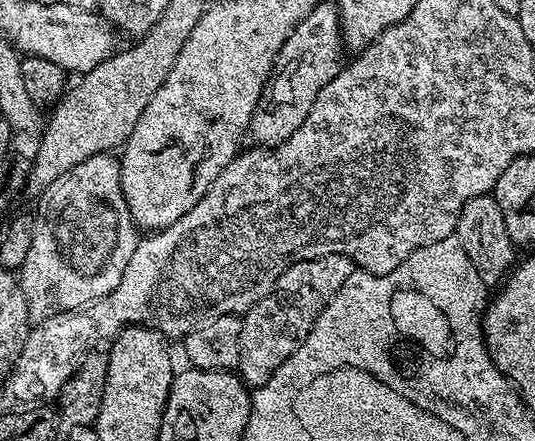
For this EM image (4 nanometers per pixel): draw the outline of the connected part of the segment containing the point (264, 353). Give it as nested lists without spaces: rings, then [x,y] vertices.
[[[331,253],[325,257],[315,257],[312,261],[299,261],[287,269],[276,286],[275,292],[263,297],[261,302],[250,307],[242,317],[242,347],[240,348],[239,376],[245,385],[259,387],[268,382],[270,375],[302,344],[306,335],[314,327],[320,312],[328,306],[332,294],[342,287],[342,283],[354,272],[352,258],[341,253]]]

